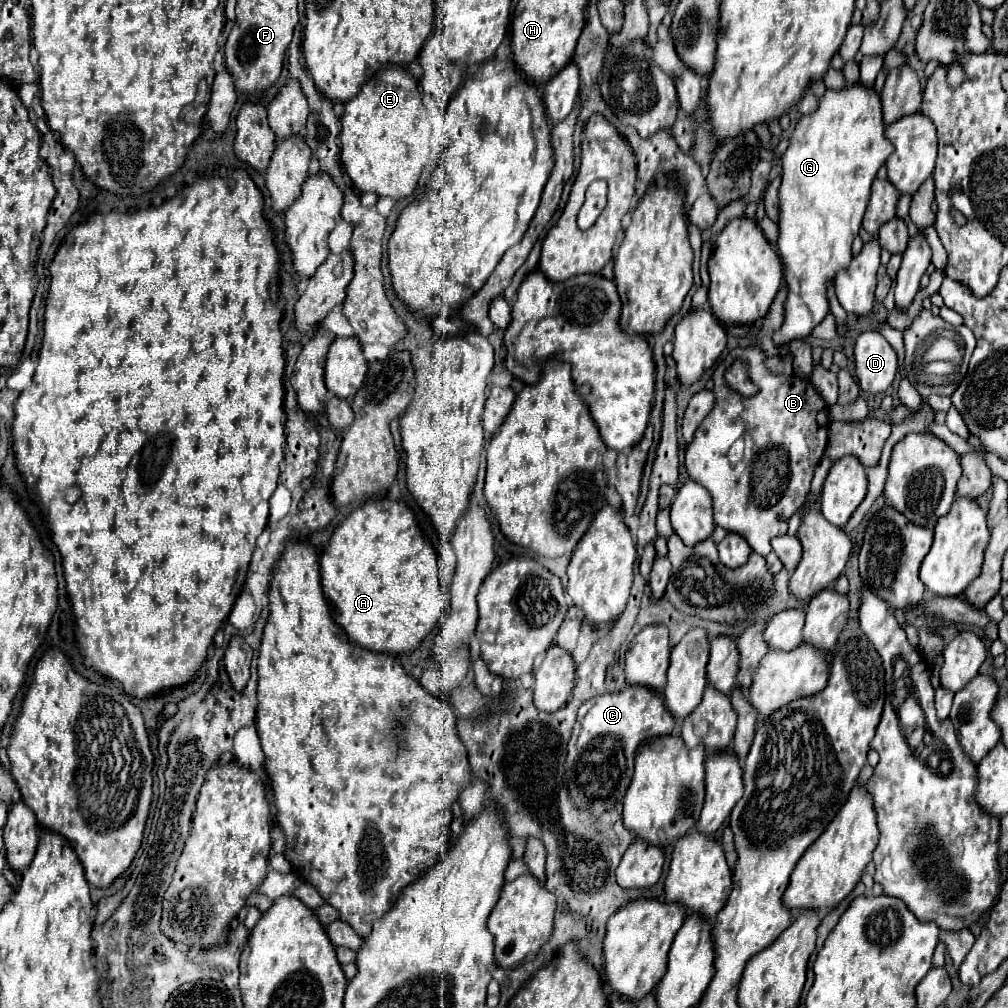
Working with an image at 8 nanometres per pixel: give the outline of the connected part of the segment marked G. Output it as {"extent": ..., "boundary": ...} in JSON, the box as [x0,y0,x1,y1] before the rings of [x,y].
{"extent":[774,84,894,358],"boundary":[[[860,84],[844,90],[826,90],[814,114],[802,116],[792,132],[790,146],[784,154],[784,174],[780,184],[780,220],[778,220],[778,256],[784,266],[784,280],[788,286],[784,302],[784,322],[774,332],[774,344],[780,346],[780,358],[786,358],[786,348],[792,340],[802,340],[830,314],[828,284],[834,282],[840,270],[846,270],[852,260],[852,242],[858,236],[862,216],[870,200],[870,186],[878,168],[892,154],[894,146],[884,138],[880,96],[874,88]]]}

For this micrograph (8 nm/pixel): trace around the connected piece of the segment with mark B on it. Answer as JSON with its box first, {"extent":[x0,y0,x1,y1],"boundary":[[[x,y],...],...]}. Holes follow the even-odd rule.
{"extent":[684,348,828,556],"boundary":[[[736,348],[728,354],[724,364],[718,364],[714,372],[716,406],[712,414],[696,430],[696,438],[686,448],[684,466],[690,480],[702,484],[712,496],[714,522],[728,532],[736,532],[746,538],[750,548],[762,556],[768,556],[774,536],[788,532],[788,518],[800,510],[810,490],[814,468],[824,456],[828,434],[828,406],[816,392],[810,380],[784,378],[764,368],[764,354],[758,348]],[[746,358],[748,376],[758,386],[754,396],[742,396],[732,390],[728,382],[718,382],[718,372],[730,366],[730,360]],[[742,418],[752,432],[748,438],[746,458],[740,464],[730,464],[728,456],[712,442],[714,420]],[[756,442],[756,444],[750,444]]]}

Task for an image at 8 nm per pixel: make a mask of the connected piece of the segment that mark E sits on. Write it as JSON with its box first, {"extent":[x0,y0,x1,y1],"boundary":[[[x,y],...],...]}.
{"extent":[340,66,432,200],"boundary":[[[384,66],[360,92],[344,106],[342,114],[342,150],[340,160],[352,184],[362,192],[388,196],[394,200],[408,198],[430,160],[432,124],[422,104],[418,80],[406,68]]]}

